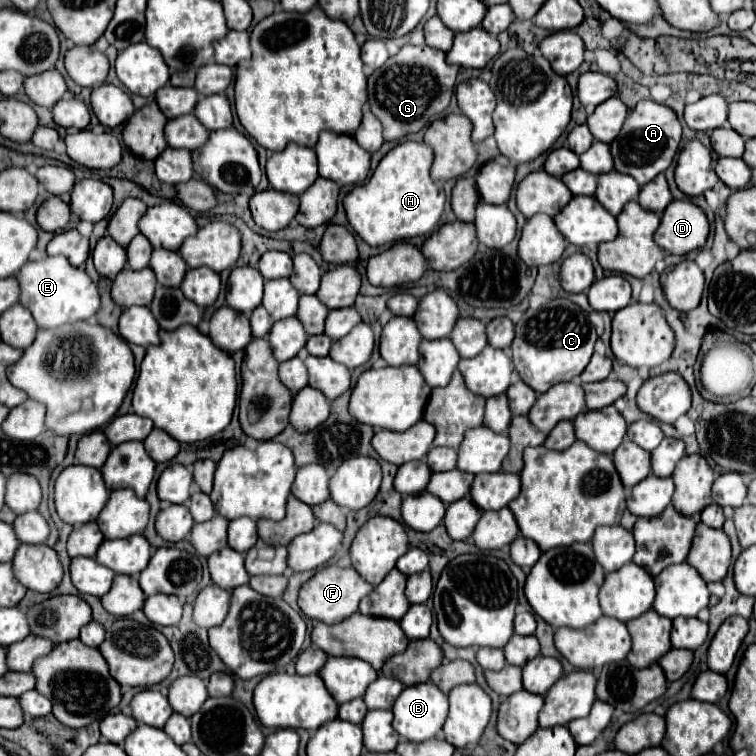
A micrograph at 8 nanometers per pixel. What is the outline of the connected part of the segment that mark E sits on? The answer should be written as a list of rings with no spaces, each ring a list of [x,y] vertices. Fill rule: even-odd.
[[[63,255],[45,257],[41,261],[27,261],[17,275],[19,281],[19,303],[31,311],[37,327],[55,329],[65,323],[75,323],[81,319],[93,319],[101,301],[95,283],[85,273],[85,269],[73,267]]]

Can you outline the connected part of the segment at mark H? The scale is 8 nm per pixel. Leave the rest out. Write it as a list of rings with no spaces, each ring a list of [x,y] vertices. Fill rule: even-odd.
[[[403,141],[395,145],[377,165],[371,179],[353,187],[343,199],[343,207],[353,231],[369,245],[381,247],[401,239],[431,233],[445,207],[445,193],[429,177],[431,149],[423,143]]]

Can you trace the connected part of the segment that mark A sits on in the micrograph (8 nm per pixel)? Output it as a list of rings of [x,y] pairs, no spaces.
[[[639,101],[639,105],[629,111],[629,117],[625,119],[619,137],[611,143],[615,171],[635,177],[635,181],[639,181],[639,185],[643,187],[673,163],[673,157],[679,149],[679,141],[681,123],[675,111],[655,101]]]

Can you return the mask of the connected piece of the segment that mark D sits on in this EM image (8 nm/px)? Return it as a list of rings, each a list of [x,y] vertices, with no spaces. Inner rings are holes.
[[[683,199],[667,205],[653,241],[669,255],[687,255],[703,247],[707,235],[709,221],[705,213],[695,203]]]

